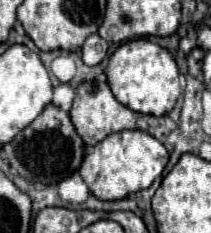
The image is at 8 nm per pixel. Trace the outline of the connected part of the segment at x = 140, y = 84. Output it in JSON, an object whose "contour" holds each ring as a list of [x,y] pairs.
{"contour":[[[134,39],[134,41],[126,41],[124,45],[120,45],[110,55],[106,77],[108,77],[108,85],[114,97],[122,105],[144,115],[160,117],[160,115],[170,113],[182,93],[180,73],[178,73],[172,53],[148,39]]]}

